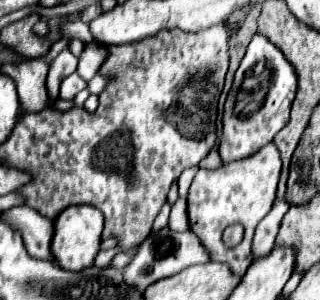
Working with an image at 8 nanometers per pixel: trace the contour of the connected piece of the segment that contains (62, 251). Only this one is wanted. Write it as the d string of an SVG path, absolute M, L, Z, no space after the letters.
M72 205L66 207L56 219L54 219L54 237L52 237L52 257L56 259L56 263L62 269L68 271L80 271L84 267L90 267L98 247L100 247L100 231L102 231L102 215L100 211L96 211L96 207L90 205Z

